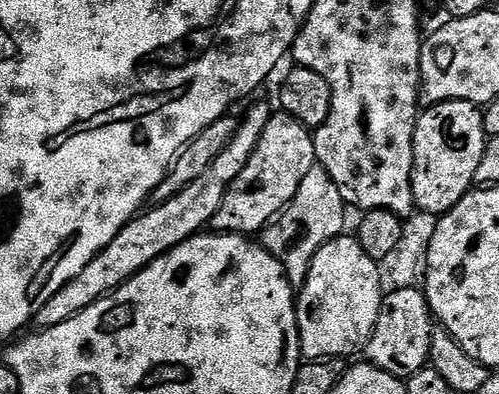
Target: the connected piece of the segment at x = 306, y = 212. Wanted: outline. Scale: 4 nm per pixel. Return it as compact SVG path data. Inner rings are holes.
M317 164L302 176L302 184L298 184L298 192L287 206L264 227L262 245L284 266L284 275L294 288L303 286L318 248L345 233L344 210L346 203L342 200L342 192L338 192L338 184L334 184L334 180L330 180L328 173Z

